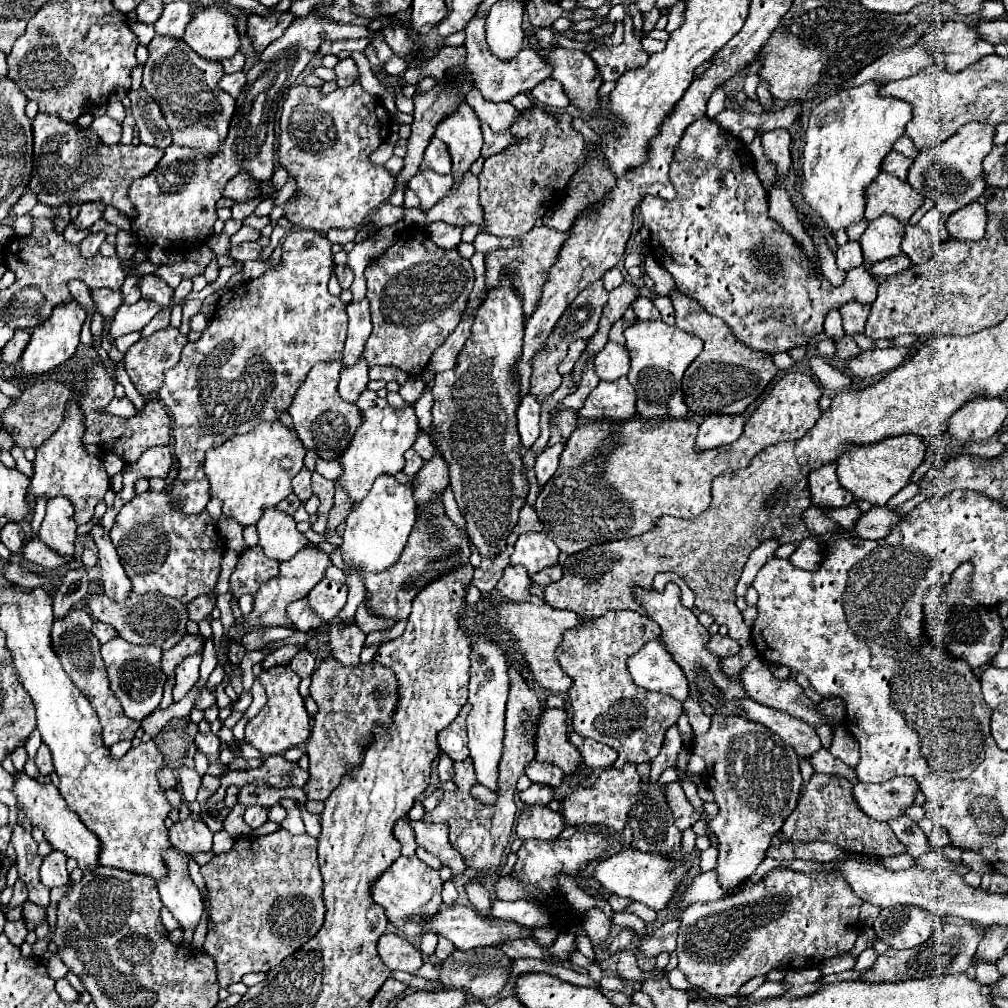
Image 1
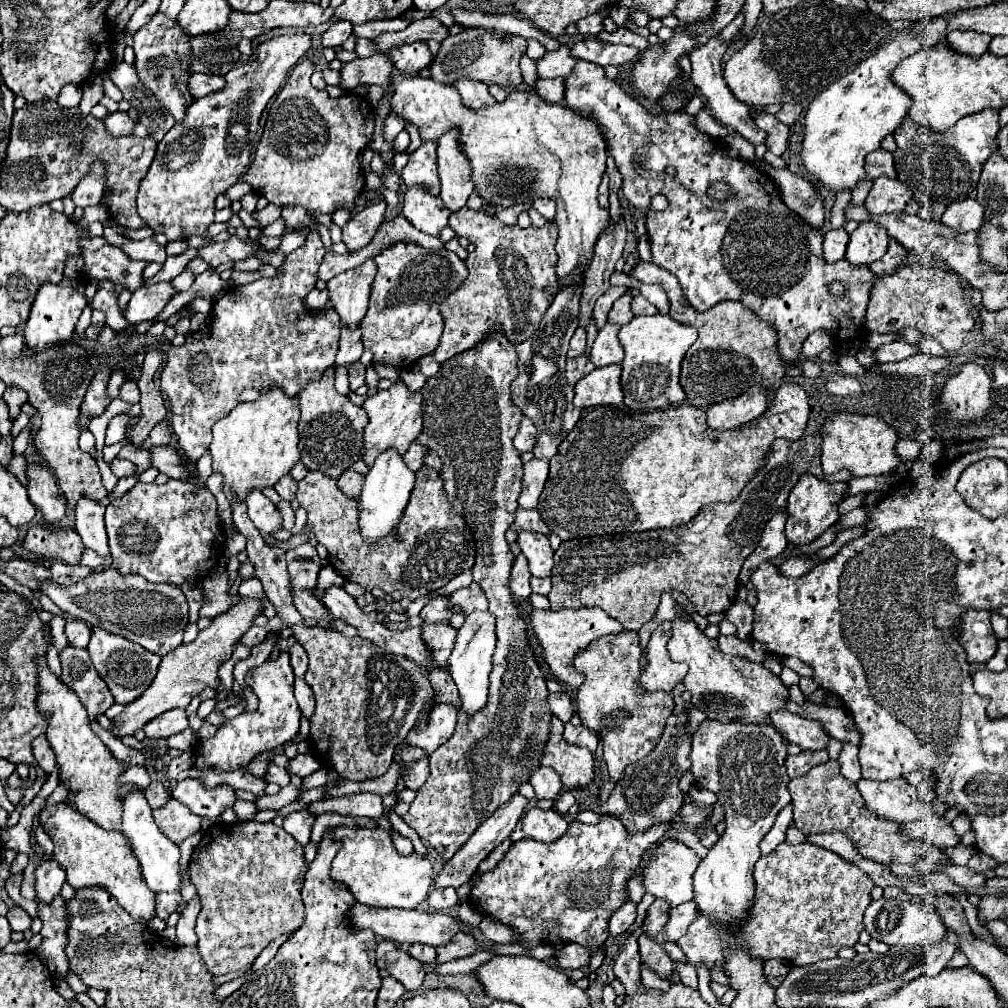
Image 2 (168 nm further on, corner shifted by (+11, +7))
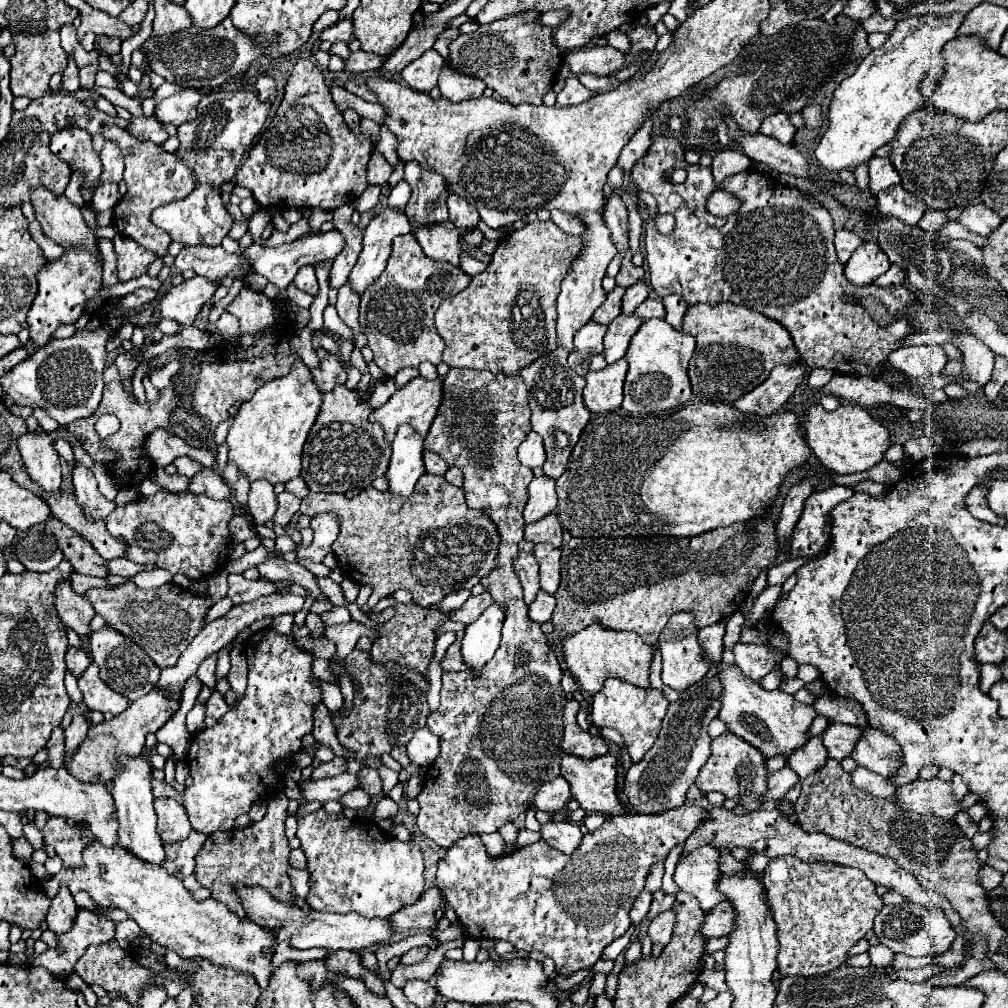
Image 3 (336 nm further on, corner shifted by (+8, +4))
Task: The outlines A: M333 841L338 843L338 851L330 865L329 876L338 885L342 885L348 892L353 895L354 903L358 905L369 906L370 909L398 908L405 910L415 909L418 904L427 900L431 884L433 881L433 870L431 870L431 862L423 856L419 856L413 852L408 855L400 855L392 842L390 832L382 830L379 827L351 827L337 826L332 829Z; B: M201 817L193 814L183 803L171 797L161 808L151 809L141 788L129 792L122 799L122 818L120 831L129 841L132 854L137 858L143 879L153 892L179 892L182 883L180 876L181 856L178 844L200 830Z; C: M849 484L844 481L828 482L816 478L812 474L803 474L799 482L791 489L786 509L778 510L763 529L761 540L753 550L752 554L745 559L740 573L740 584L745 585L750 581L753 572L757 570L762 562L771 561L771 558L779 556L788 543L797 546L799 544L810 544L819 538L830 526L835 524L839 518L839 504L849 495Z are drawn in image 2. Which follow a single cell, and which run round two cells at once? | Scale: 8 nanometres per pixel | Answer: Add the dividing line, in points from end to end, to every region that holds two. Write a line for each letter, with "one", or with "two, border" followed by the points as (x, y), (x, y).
A: one
B: two, border (152, 809), (151, 815), (156, 827), (177, 844)
C: two, border (786, 509), (787, 519), (784, 525), (784, 534), (788, 542)

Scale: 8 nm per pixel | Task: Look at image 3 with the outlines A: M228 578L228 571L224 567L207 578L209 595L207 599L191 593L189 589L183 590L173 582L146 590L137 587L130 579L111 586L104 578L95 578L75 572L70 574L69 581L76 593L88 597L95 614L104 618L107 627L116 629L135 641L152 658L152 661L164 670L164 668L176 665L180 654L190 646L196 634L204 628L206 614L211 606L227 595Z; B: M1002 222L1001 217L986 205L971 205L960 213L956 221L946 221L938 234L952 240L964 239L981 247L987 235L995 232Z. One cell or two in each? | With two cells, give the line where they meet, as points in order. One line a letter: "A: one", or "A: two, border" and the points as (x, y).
A: two, border (110, 586), (94, 586), (88, 588), (82, 594)
B: two, border (956, 220), (968, 230), (986, 237)

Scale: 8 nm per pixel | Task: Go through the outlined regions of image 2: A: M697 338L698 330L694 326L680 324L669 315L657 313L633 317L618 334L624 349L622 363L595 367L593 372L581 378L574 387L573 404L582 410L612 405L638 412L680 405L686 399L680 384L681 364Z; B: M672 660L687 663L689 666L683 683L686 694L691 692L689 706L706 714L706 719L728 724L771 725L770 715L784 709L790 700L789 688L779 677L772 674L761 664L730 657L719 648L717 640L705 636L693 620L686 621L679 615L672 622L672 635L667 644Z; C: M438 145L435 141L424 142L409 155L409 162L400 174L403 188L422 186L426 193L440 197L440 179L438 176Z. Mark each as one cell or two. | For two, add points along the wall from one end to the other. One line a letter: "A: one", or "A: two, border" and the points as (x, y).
A: two, border (620, 364), (619, 384), (623, 395), (623, 405)
B: one
C: one

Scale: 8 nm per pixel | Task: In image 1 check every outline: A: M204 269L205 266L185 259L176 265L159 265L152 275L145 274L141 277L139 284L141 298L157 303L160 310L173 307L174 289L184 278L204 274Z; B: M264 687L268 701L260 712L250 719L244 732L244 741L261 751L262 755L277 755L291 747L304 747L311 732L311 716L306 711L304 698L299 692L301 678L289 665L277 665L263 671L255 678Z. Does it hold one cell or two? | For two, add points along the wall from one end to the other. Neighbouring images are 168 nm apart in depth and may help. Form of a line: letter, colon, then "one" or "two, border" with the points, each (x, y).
A: two, border (152, 275), (163, 280), (173, 289)
B: one

